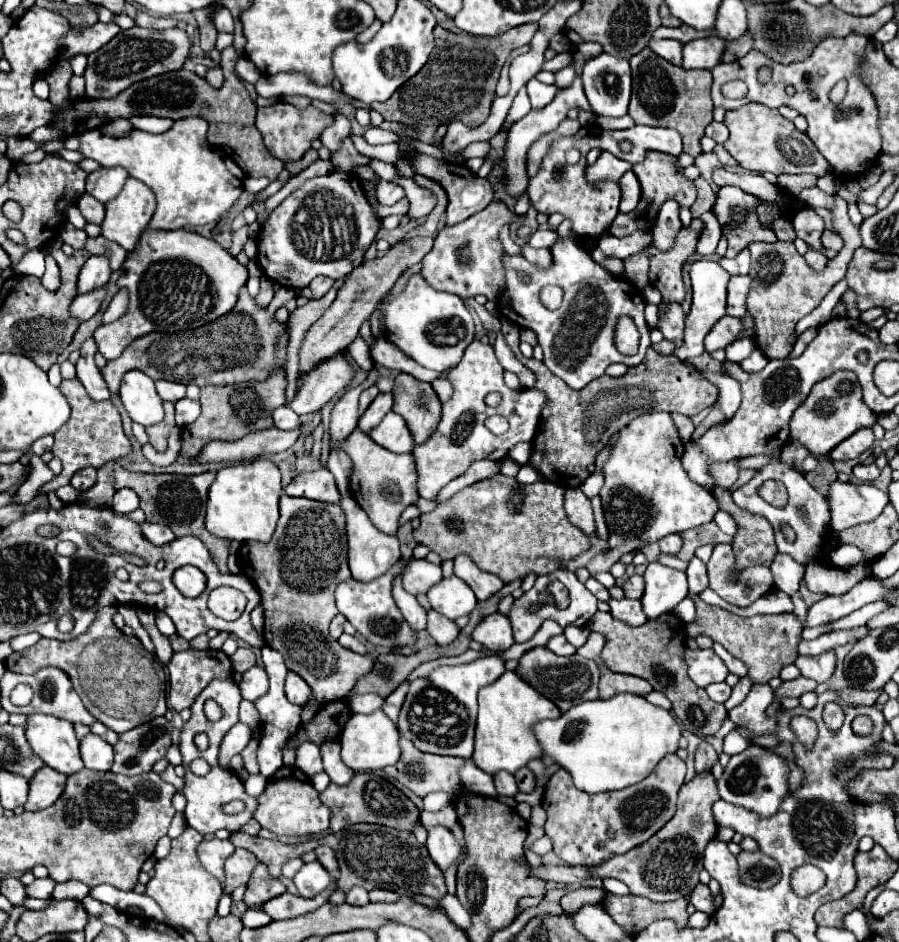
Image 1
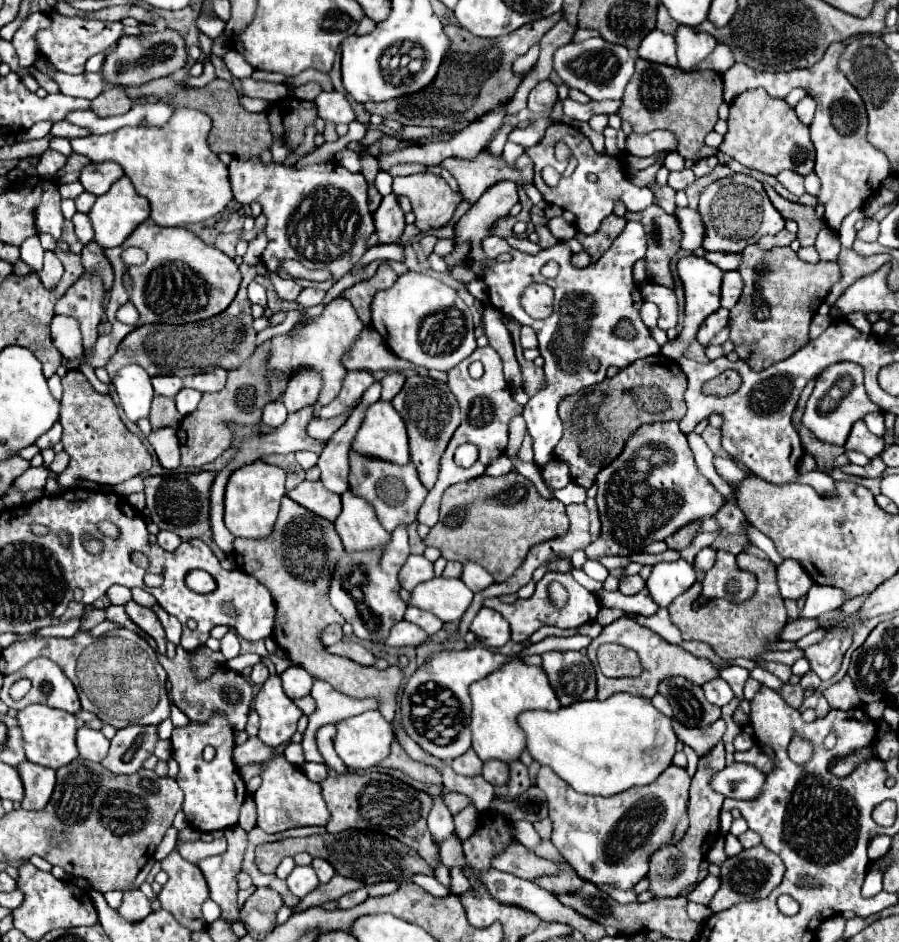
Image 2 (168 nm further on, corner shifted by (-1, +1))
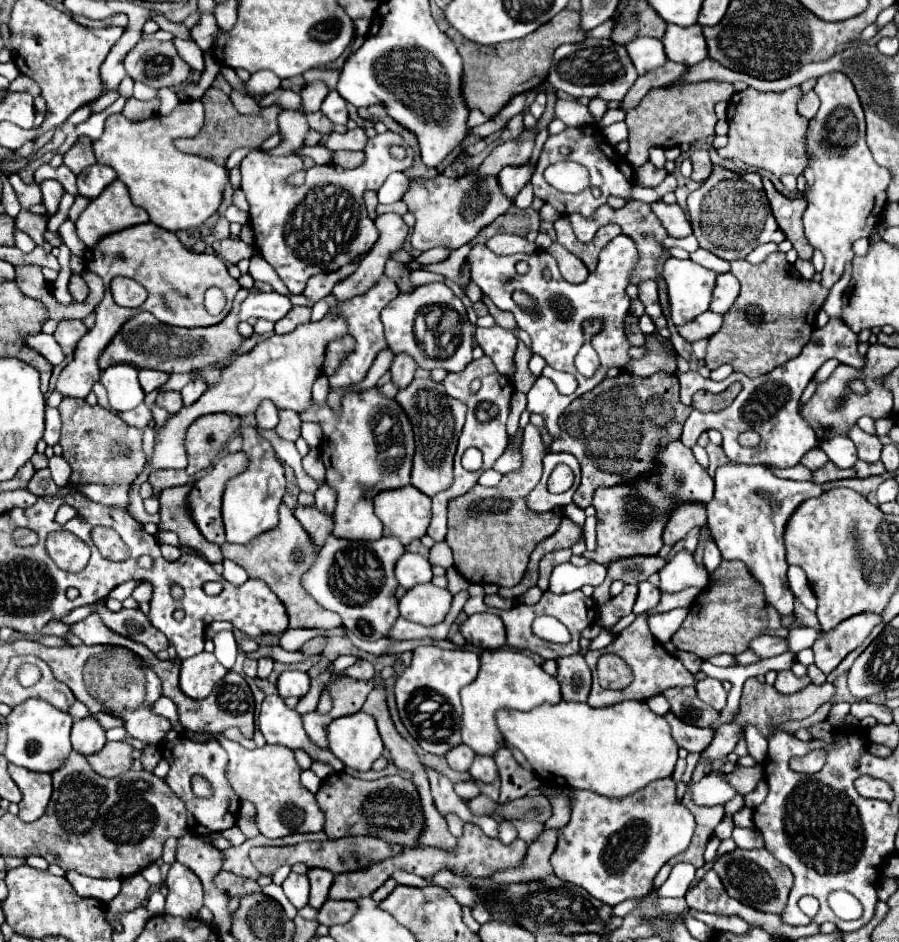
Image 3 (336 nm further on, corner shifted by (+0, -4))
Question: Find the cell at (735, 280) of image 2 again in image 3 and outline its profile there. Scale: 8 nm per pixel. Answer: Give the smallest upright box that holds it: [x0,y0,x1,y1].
[709,273,739,315]

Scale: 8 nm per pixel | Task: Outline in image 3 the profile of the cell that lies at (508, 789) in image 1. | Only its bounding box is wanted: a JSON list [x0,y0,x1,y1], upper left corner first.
[469,755,497,783]

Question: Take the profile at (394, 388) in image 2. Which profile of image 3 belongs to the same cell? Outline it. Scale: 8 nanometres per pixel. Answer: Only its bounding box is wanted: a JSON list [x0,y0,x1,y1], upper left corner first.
[391,353,417,389]

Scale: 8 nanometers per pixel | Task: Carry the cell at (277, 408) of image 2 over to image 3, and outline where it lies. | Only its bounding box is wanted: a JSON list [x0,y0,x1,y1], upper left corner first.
[255,399,279,429]

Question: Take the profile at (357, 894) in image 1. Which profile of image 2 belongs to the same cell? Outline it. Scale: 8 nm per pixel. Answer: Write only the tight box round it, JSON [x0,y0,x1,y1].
[338,888,368,908]

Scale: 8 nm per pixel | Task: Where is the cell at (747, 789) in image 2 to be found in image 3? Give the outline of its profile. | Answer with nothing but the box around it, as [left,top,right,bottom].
[691,773,737,807]

